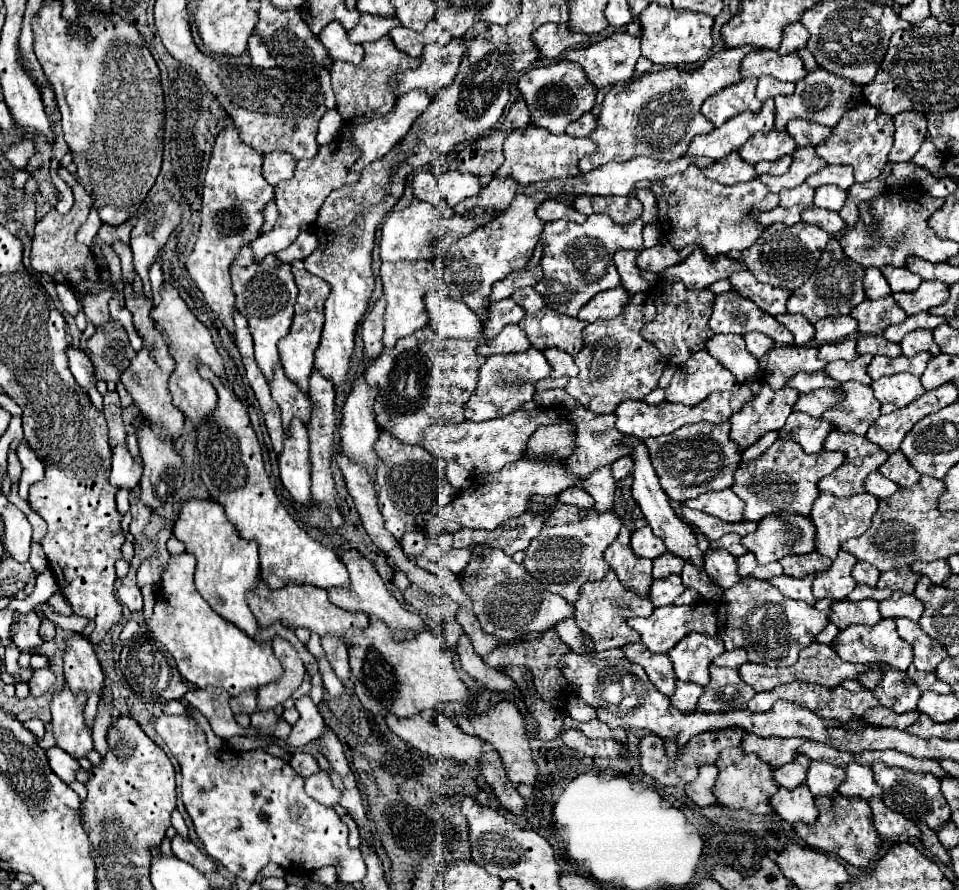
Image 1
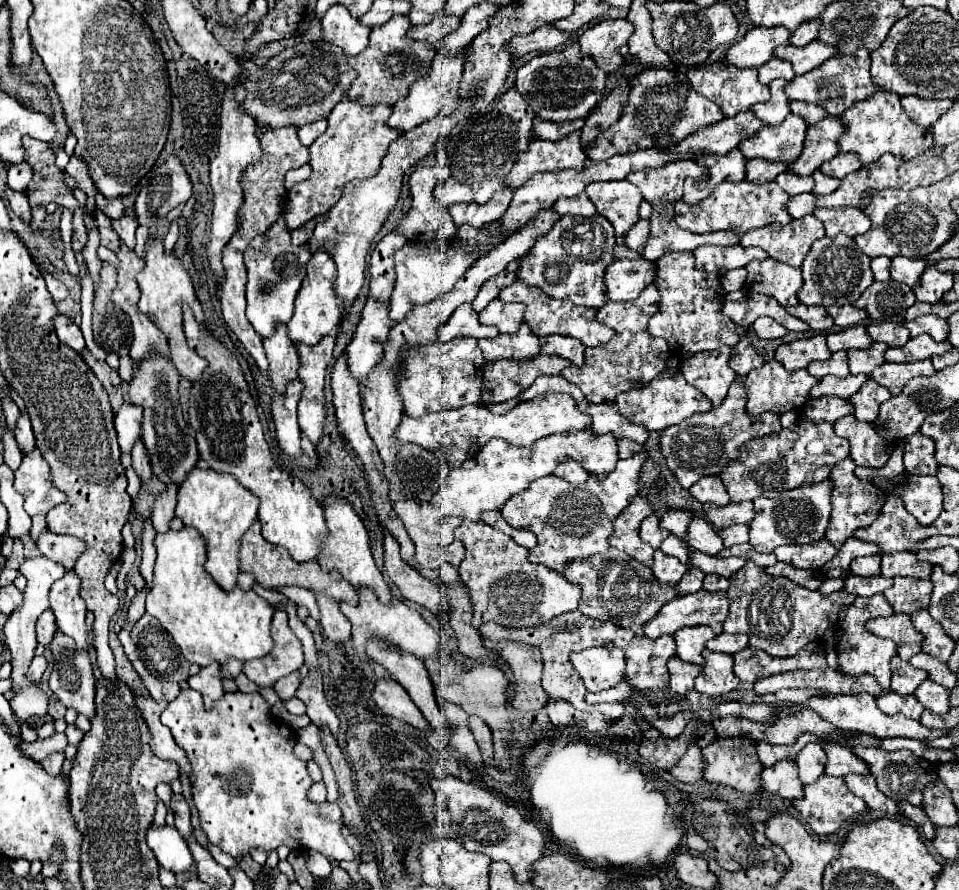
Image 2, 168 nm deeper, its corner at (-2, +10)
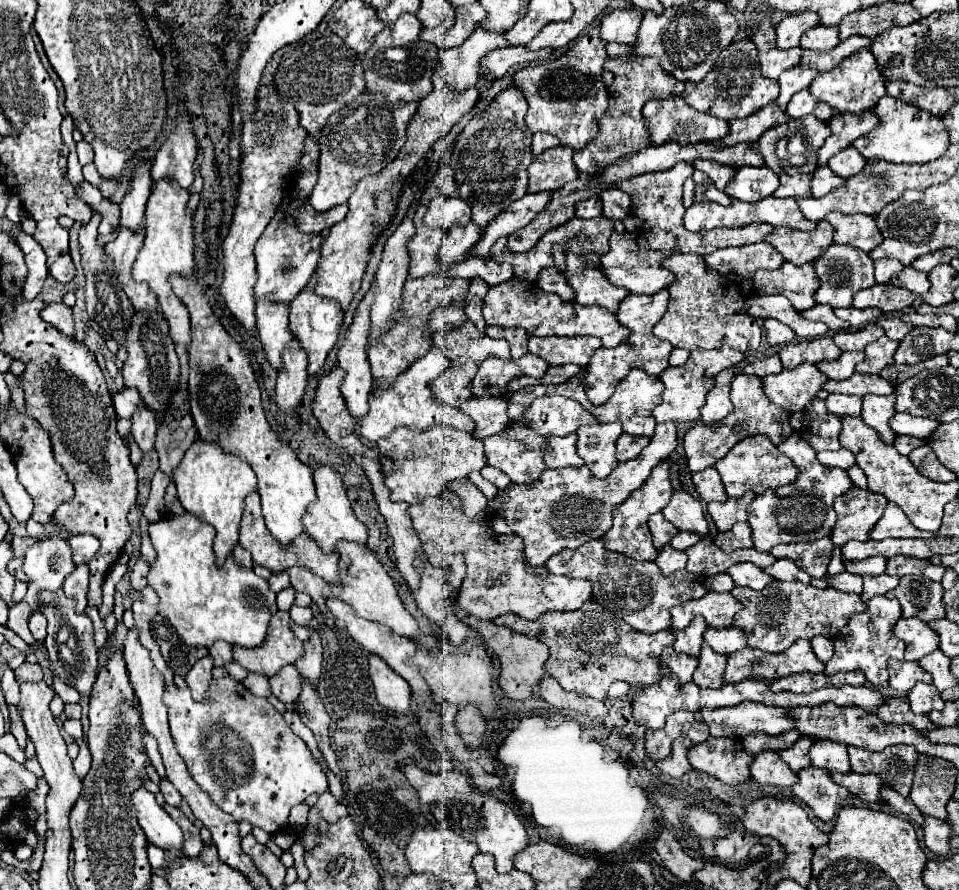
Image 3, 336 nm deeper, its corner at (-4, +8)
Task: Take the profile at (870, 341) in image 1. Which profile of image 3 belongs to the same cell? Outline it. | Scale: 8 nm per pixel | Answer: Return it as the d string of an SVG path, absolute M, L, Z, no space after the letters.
M882 317L882 319L876 321L876 325L882 327L884 333L886 333L890 339L894 339L894 341L902 341L904 335L912 329L912 327L908 327L902 319L898 319L898 317Z

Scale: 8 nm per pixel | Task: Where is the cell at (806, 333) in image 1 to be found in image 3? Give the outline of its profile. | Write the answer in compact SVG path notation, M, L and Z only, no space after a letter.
M814 305L812 309L806 309L806 311L802 311L800 315L802 315L804 319L808 319L808 321L822 321L822 323L826 323L830 331L840 331L840 329L844 331L844 329L850 327L848 323L844 323L842 319L838 319L838 317L834 315L832 307L828 307L828 305Z

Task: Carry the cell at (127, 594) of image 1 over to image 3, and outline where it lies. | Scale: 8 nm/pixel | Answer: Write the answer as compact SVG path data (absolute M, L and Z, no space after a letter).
M140 557L136 563L134 563L134 567L132 567L132 571L130 571L130 579L132 579L132 589L136 589L136 591L140 591L140 589L144 589L146 587L146 575L148 575L148 563Z

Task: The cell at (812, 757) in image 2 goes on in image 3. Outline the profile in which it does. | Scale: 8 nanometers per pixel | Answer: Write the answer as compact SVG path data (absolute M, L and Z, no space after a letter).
M800 737L800 739L794 743L794 747L782 751L780 757L784 759L784 763L788 763L788 767L790 767L794 773L798 773L798 771L802 771L802 769L806 769L806 767L812 765L810 755L808 755L808 751L810 751L812 745L814 745L814 741L812 741L810 737Z

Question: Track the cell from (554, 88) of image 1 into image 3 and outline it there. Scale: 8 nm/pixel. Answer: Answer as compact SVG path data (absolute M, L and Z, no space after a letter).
M598 27L578 37L560 59L542 65L524 65L514 73L514 85L528 101L526 125L532 133L544 131L560 139L572 149L584 147L596 137L596 119L608 107L608 91L602 81L602 65L606 61L606 43L598 37Z

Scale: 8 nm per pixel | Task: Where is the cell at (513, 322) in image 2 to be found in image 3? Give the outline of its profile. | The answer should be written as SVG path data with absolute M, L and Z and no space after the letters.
M488 325L486 327L488 337L506 339L510 343L512 359L520 359L528 351L528 333L522 327L500 327L500 325Z

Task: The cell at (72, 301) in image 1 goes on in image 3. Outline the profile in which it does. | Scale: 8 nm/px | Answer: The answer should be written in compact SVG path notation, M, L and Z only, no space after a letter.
M20 227L14 231L18 247L24 251L26 265L28 265L28 279L24 283L24 299L32 299L34 295L40 293L44 281L48 277L48 268L46 264L47 257L42 251L42 247L34 241L34 237L26 235Z

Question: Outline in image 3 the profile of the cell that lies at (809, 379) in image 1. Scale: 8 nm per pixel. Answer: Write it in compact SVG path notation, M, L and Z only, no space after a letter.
M842 353L840 359L836 361L820 361L820 365L816 365L828 379L848 379L854 373L854 367L864 359L864 353Z

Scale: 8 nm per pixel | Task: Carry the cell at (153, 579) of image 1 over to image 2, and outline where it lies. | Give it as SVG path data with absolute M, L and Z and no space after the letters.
M166 483L166 489L156 497L154 509L152 509L152 523L158 533L164 533L170 529L170 519L174 517L176 509L176 483Z

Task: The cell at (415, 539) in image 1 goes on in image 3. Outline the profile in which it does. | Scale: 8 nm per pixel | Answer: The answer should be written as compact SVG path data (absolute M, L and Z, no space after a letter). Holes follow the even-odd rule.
M426 497L408 509L429 562L435 567L444 563L442 553L462 553L466 559L466 577L458 593L458 607L466 615L484 621L514 613L522 619L538 619L548 611L576 611L592 597L592 585L586 579L568 579L562 575L532 575L524 563L524 541L518 535L498 535L494 529L466 519L440 497ZM440 549L442 553L435 553Z

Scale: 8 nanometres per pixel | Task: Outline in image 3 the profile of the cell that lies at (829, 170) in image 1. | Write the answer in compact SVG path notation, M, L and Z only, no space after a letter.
M848 147L848 149L840 151L840 153L836 153L836 155L828 161L828 167L830 167L836 175L840 175L842 179L848 179L848 177L860 173L860 169L864 167L864 163L866 163L866 159L860 157L860 153L858 153L854 147Z

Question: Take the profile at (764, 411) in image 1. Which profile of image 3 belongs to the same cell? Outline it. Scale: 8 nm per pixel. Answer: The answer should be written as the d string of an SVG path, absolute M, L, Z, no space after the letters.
M812 363L784 369L778 375L762 377L764 395L786 411L802 411L804 405L822 389L828 377Z

